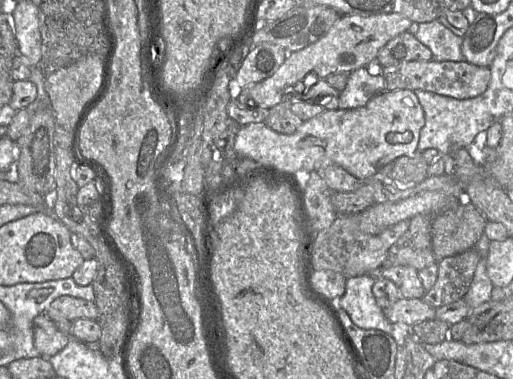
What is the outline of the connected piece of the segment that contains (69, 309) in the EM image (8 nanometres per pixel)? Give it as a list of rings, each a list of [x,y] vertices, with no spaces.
[[[63,295],[56,298],[42,314],[52,321],[68,319],[73,322],[79,318],[97,320],[99,311],[93,301]]]

